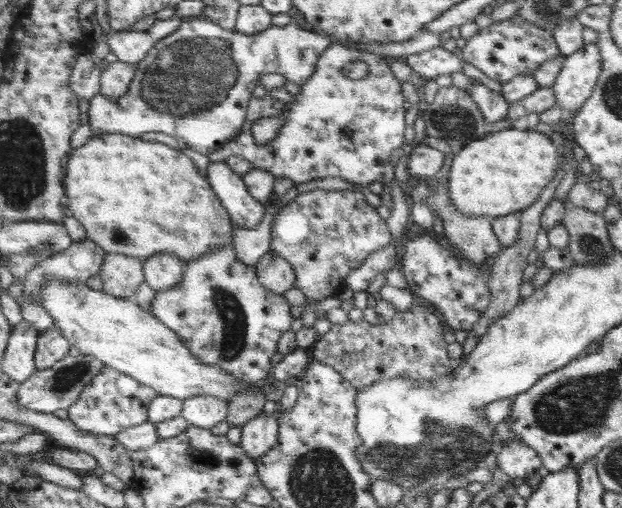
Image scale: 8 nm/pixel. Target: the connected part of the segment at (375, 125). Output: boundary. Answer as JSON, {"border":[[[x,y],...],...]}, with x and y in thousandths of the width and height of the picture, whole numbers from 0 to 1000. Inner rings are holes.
{"border":[[[535,83],[513,114],[503,152],[484,169],[477,187],[468,187],[469,197],[463,207],[452,203],[449,195],[439,195],[432,187],[413,195],[407,191],[400,213],[397,213],[395,248],[378,274],[371,274],[362,289],[347,291],[336,305],[342,319],[362,319],[367,309],[383,305],[402,317],[410,331],[428,333],[444,350],[460,348],[473,360],[487,362],[503,352],[519,352],[519,348],[547,348],[564,362],[592,366],[603,356],[625,360],[635,348],[635,327],[625,319],[629,301],[643,295],[654,281],[651,242],[651,203],[646,171],[640,150],[629,136],[624,110],[606,108],[592,102],[588,96],[553,91],[550,85]],[[582,120],[593,134],[590,152],[584,156],[564,156],[551,144],[551,134],[564,122]],[[463,222],[463,236],[449,256],[445,270],[429,285],[413,285],[405,260],[407,244],[420,232],[453,228]]]}

